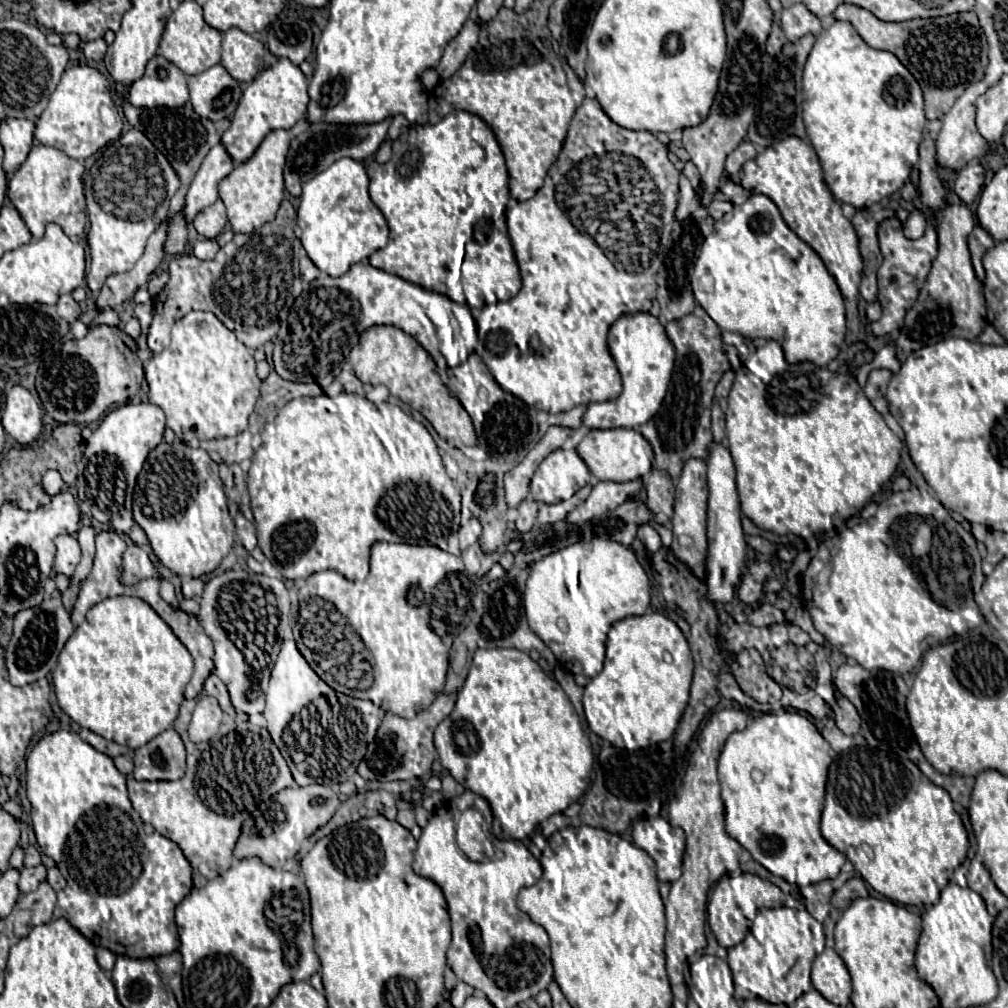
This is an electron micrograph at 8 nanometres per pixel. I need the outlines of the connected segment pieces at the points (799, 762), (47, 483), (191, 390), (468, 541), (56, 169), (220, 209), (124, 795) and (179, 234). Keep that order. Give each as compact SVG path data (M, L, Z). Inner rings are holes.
M793 709L782 713L762 713L752 719L744 731L736 731L728 737L718 758L718 779L726 805L728 835L748 849L750 855L770 873L798 887L812 885L822 879L834 879L846 861L846 855L834 849L820 832L830 763L830 745L822 741L822 735L812 721Z
M48 471L44 475L44 479L42 479L42 485L44 485L46 493L50 493L50 495L56 495L56 493L60 493L64 489L64 481L62 481L58 471Z
M190 311L176 321L170 347L154 355L144 373L150 403L164 409L166 425L184 443L242 433L260 395L252 351L210 311Z
M472 518L465 526L458 530L459 545L462 550L478 541L482 526L476 518Z
M34 145L26 157L26 161L18 167L8 183L8 199L18 209L22 221L30 229L32 237L42 239L46 223L56 223L70 239L78 239L78 235L86 227L86 203L84 203L84 185L82 185L84 165L76 159L66 157L60 149Z
M218 199L214 205L202 209L194 217L194 221L192 221L192 225L196 227L196 231L200 235L208 237L208 239L216 239L224 231L226 223L228 223L228 217L226 217L226 207L224 207L222 199Z
M56 731L56 733L48 733L44 735L30 751L28 759L26 759L26 793L28 793L28 801L30 801L30 817L36 839L40 849L54 859L56 867L60 869L60 873L66 877L68 885L66 889L58 891L58 901L56 901L56 909L54 909L54 917L66 917L82 935L86 935L86 939L90 939L94 945L98 947L106 947L116 955L126 955L126 957L134 957L134 959L152 959L152 957L160 957L160 955L170 955L178 949L180 941L178 941L178 929L174 923L174 909L176 905L182 901L182 897L186 897L186 893L190 893L192 889L192 869L188 859L184 857L184 853L180 851L180 847L154 833L154 835L146 835L142 829L142 819L140 815L134 811L130 799L128 799L128 791L126 791L126 775L122 775L112 759L100 751L96 751L92 745L88 745L86 741L82 741L78 737L78 733L72 731Z
M178 211L176 215L170 215L166 219L166 241L164 241L164 251L168 255L178 255L184 253L186 247L186 239L188 239L188 223L184 217L184 211Z

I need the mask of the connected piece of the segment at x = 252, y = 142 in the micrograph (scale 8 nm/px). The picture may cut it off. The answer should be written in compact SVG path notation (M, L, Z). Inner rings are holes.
M280 57L274 65L270 65L258 77L254 77L254 81L242 93L242 99L238 103L230 129L222 135L222 143L226 145L234 163L242 163L242 161L250 159L254 155L256 147L260 145L260 141L272 129L294 127L296 121L306 115L308 101L310 101L308 99L308 79L300 71L300 67L294 65L286 57Z

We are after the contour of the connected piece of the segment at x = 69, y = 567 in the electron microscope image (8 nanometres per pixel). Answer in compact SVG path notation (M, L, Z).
M58 535L54 539L56 545L56 559L54 559L54 571L70 577L80 563L80 545L72 535Z

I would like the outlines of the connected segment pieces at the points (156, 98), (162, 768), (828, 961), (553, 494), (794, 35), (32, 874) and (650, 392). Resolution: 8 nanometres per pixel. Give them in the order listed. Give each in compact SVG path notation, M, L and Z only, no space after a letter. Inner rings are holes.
M154 55L140 79L128 89L134 107L178 107L188 101L186 75L162 55Z
M174 729L162 731L134 755L136 781L174 781L184 777L186 751L180 735Z
M826 947L814 959L811 981L814 989L818 993L822 993L828 1001L832 1001L834 1005L846 1007L850 1003L850 993L852 993L850 975L848 975L844 961L840 959L840 955L834 949Z
M556 449L552 451L536 469L530 485L530 493L540 503L558 503L570 499L582 485L590 483L590 469L582 461L582 457L576 453L576 449Z
M796 3L792 7L782 9L780 27L784 29L784 33L790 41L796 41L798 37L802 37L806 33L818 35L822 31L820 19L812 11L808 11L808 7L802 3Z
M38 865L38 867L24 867L20 871L20 881L18 881L18 889L20 893L30 893L38 887L40 881L46 879L46 867Z
M640 311L634 315L622 315L612 323L608 333L608 347L622 375L624 391L612 401L590 403L582 423L590 429L638 429L638 425L644 425L662 405L674 367L674 345L670 343L664 325L658 321L658 317Z

